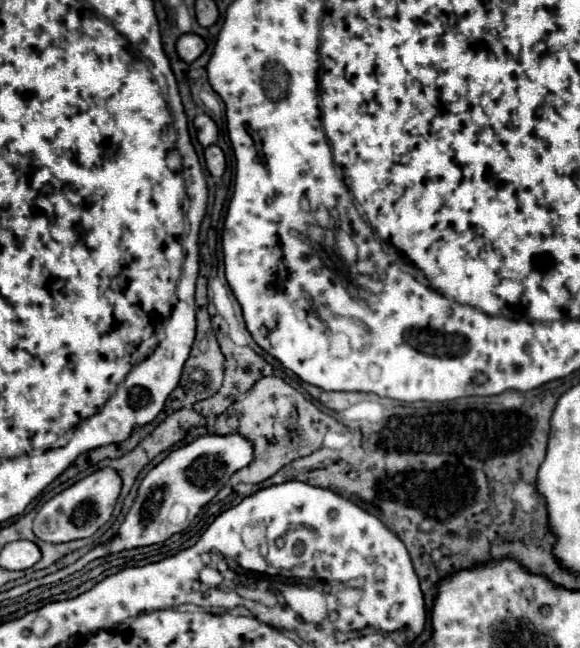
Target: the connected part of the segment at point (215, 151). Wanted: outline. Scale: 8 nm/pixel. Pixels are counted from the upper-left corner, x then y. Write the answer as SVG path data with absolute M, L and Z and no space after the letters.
M209 146L205 148L205 164L207 164L207 170L211 172L211 176L219 178L223 176L225 172L225 154L219 146Z

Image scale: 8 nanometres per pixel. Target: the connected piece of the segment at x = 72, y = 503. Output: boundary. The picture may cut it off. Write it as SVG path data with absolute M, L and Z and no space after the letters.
M103 468L91 476L75 482L73 486L69 486L61 494L53 496L51 500L47 500L33 520L33 534L39 540L51 542L51 544L89 538L111 518L119 492L121 492L119 474L113 468Z

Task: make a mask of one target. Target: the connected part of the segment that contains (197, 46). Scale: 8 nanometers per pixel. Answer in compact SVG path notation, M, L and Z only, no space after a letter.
M183 34L179 40L177 40L177 54L181 60L185 60L187 64L195 62L205 50L205 42L201 36L197 34Z

